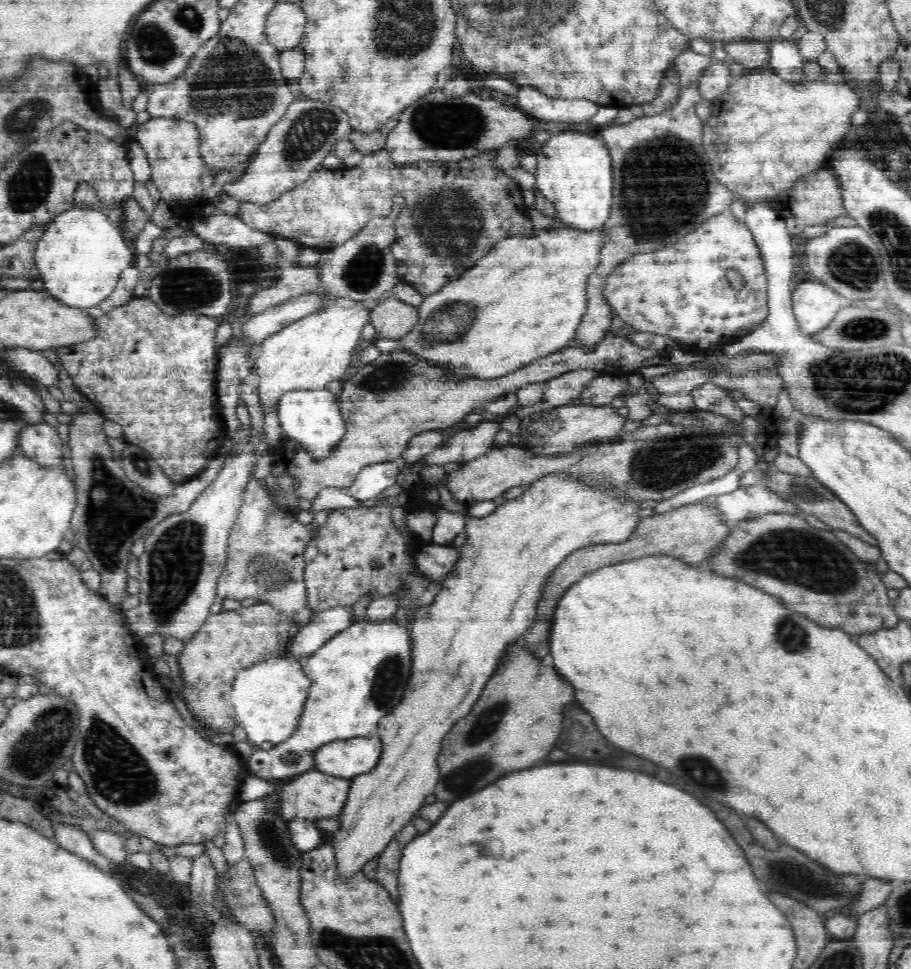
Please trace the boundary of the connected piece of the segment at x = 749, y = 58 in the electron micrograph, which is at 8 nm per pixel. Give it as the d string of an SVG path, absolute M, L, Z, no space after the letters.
M730 40L724 43L728 60L743 64L746 68L769 66L769 42L758 40Z

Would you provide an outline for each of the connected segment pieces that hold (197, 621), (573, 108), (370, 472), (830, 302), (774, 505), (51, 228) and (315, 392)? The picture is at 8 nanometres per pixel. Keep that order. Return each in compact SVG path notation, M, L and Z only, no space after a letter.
M240 400L235 418L238 419L238 429L235 430L238 452L234 460L226 462L224 468L218 473L217 480L212 486L202 493L186 512L169 516L168 519L153 528L153 531L144 537L145 548L137 557L140 574L139 581L140 604L135 608L123 606L125 628L134 634L140 641L154 634L161 634L163 638L174 639L186 643L196 632L202 628L202 624L211 615L210 606L216 602L217 583L220 574L224 572L227 562L227 548L231 528L237 522L238 512L241 511L241 502L244 493L249 488L250 470L254 466L254 448L248 442L250 436L250 412L246 403Z
M520 88L518 109L528 116L552 122L584 122L598 113L601 106L590 100L552 100L536 88Z
M394 461L366 466L349 487L349 492L356 500L360 501L374 498L388 487L396 484L401 473L411 471Z
M812 277L795 286L791 299L798 326L808 335L828 327L838 311L850 303L830 287Z
M762 483L720 495L714 498L714 503L724 519L732 525L767 513L797 514L794 503L786 502L786 499L779 498L774 491L766 490Z
M74 205L51 218L33 255L44 291L65 304L90 309L112 294L122 271L134 265L137 254L128 248L122 229L100 207Z
M294 388L290 392L284 392L278 398L276 412L282 430L287 438L296 439L315 460L326 458L332 449L336 448L346 432L346 423L341 415L339 404L336 404L336 396L325 388L306 389Z

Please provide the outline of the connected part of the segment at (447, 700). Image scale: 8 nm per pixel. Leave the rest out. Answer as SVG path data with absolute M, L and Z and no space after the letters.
M550 475L530 484L520 496L505 501L489 516L467 519L465 527L466 542L459 548L459 559L447 574L448 578L442 582L442 590L434 597L431 604L419 607L413 614L413 640L418 640L418 644L414 644L414 668L412 668L410 684L406 686L402 702L398 706L395 705L394 710L388 716L382 716L378 729L375 730L376 738L380 734L382 744L384 744L384 752L382 752L382 756L379 756L380 764L376 764L370 772L359 773L358 776L352 778L352 790L347 793L346 804L343 805L342 812L340 812L342 830L332 838L334 846L331 846L331 848L334 850L337 882L348 882L354 874L362 870L366 862L378 857L387 844L390 844L395 833L402 829L411 817L424 806L426 796L434 792L439 779L437 760L444 736L450 732L450 728L462 716L466 716L466 712L470 712L470 708L474 706L474 700L478 700L478 696L482 694L482 688L486 686L486 680L490 680L490 672L494 673L498 658L502 656L504 646L507 644L506 640L514 640L515 637L522 636L523 632L528 632L529 626L535 619L537 600L542 596L542 589L544 584L548 582L550 573L556 570L574 551L581 548L604 543L621 543L628 540L630 534L634 532L635 525L641 520L638 518L639 510L641 510L641 505L638 505L634 500L622 498L622 495L618 495L615 490L597 490L592 486L583 486L582 483L576 483L576 479L570 479L570 477Z

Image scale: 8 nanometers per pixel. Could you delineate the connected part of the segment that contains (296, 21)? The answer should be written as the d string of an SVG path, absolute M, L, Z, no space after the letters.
M277 3L266 21L266 37L280 51L300 47L307 18L300 4Z

